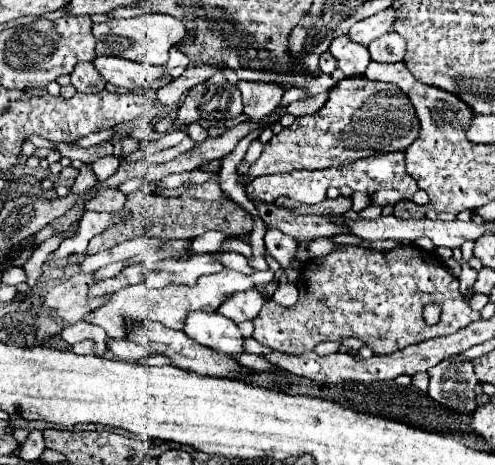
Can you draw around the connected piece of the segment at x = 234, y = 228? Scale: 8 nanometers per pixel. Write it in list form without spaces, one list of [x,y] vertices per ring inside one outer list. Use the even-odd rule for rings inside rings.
[[[216,171],[208,173],[206,183],[188,187],[180,197],[162,197],[158,193],[142,193],[142,191],[130,193],[126,197],[124,209],[130,213],[130,217],[98,233],[90,241],[86,253],[92,255],[92,253],[112,249],[114,245],[140,235],[154,235],[164,239],[192,239],[202,235],[204,231],[216,229],[216,231],[222,231],[226,237],[232,237],[232,235],[248,235],[252,233],[252,227],[254,227],[254,217],[242,205],[234,203],[224,195],[224,191],[220,189],[220,179]]]

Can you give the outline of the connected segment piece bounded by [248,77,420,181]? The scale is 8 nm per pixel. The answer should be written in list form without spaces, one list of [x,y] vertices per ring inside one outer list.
[[[346,77],[330,89],[330,97],[318,113],[298,117],[290,127],[274,135],[264,145],[264,151],[258,157],[258,161],[252,163],[248,175],[252,181],[254,177],[270,175],[270,173],[292,173],[292,171],[302,171],[302,169],[316,171],[316,169],[348,165],[356,159],[374,157],[388,151],[404,151],[418,137],[418,127],[420,123],[418,123],[416,111],[412,109],[412,103],[408,101],[406,93],[402,93],[396,85],[384,83],[384,81],[370,81],[366,77]]]

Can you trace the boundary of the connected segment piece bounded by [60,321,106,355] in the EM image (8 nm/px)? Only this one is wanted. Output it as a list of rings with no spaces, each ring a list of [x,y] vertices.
[[[78,321],[78,323],[64,323],[60,325],[62,331],[60,331],[60,337],[66,339],[70,345],[78,343],[78,341],[84,341],[84,339],[92,339],[96,343],[96,353],[94,355],[104,355],[106,351],[106,333],[104,329],[96,327],[96,325],[90,325],[86,321]]]

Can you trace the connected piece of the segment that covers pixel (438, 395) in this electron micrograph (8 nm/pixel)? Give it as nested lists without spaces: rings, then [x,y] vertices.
[[[462,355],[448,357],[440,361],[440,365],[432,367],[428,375],[428,395],[434,401],[462,413],[472,413],[476,409],[474,387],[478,385],[478,379],[474,375],[472,361],[464,359]]]

